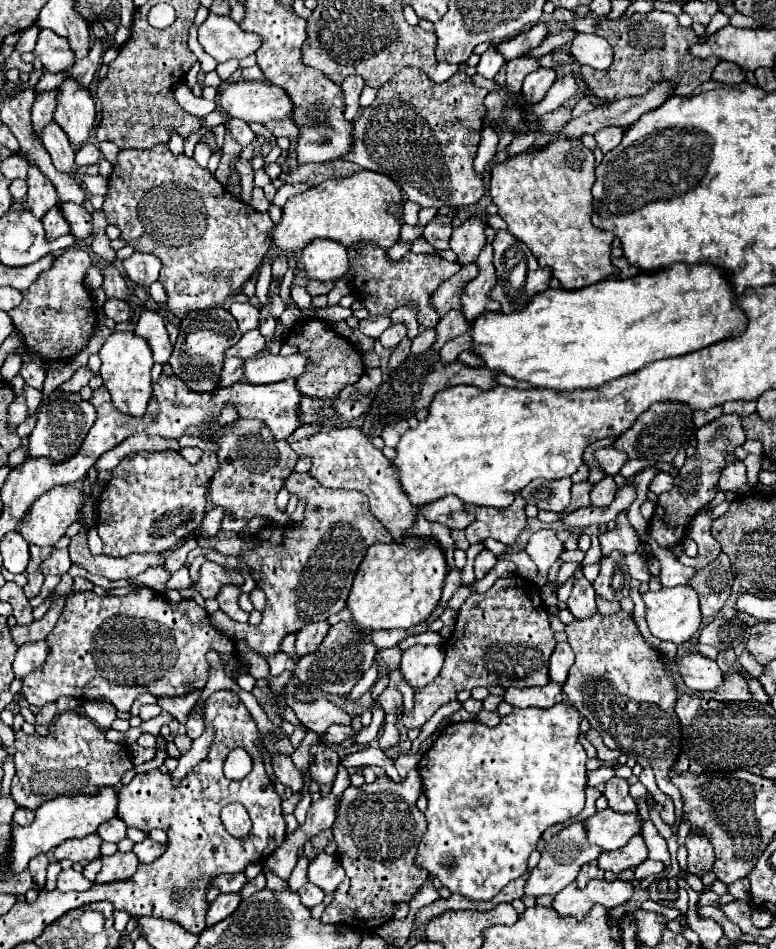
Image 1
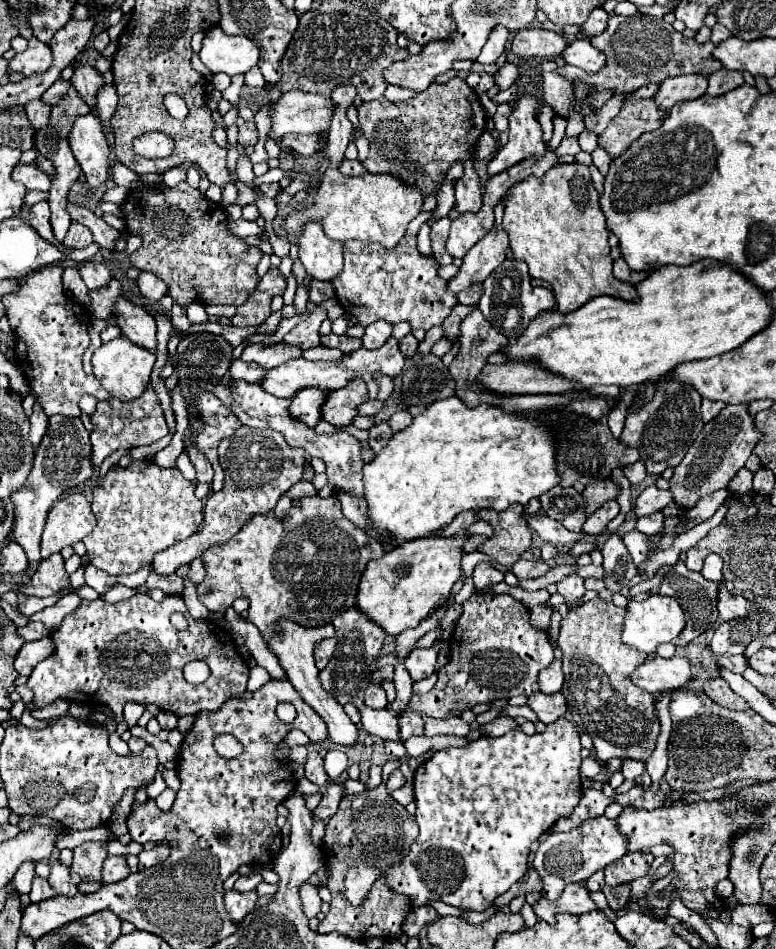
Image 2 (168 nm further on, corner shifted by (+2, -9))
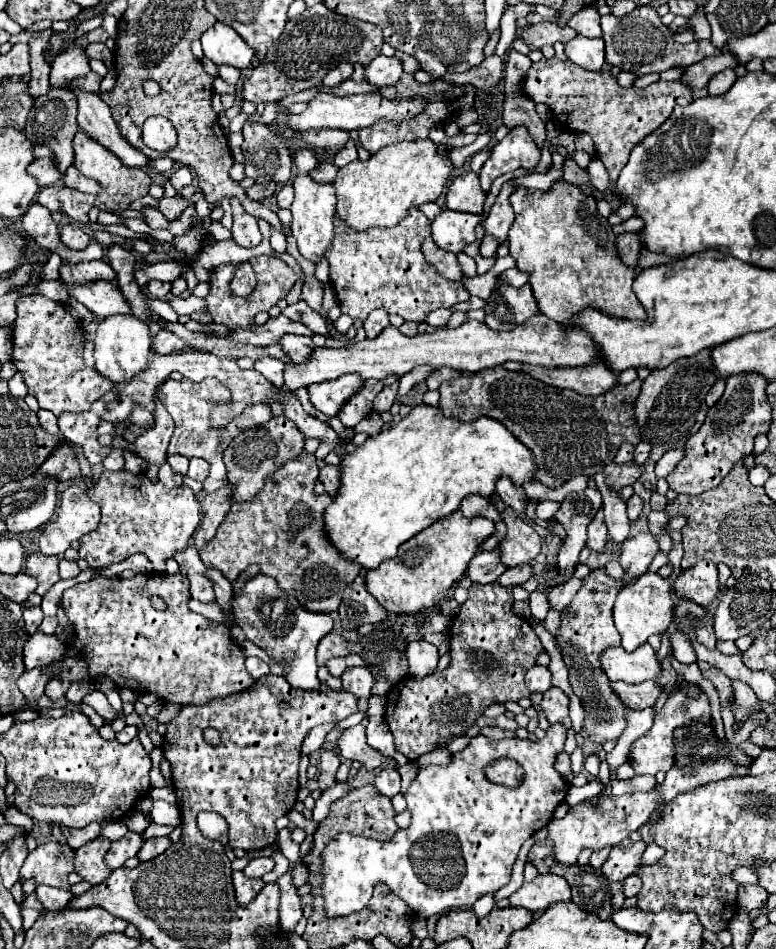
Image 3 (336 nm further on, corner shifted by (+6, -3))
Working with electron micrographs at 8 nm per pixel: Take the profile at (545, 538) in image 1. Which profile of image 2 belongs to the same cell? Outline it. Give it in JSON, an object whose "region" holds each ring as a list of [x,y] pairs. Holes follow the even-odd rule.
{"region":[[[518,560],[514,566],[512,566],[512,574],[518,578],[518,580],[526,580],[526,578],[540,578],[542,574],[546,574],[548,570],[548,564],[542,562],[542,560]]]}

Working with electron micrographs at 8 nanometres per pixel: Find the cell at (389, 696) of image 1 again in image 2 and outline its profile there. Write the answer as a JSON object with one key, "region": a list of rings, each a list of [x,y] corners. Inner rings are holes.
{"region":[[[370,682],[370,688],[366,688],[366,692],[364,692],[364,704],[370,706],[370,708],[376,708],[376,710],[386,708],[388,702],[386,702],[384,690],[382,690],[378,684]]]}

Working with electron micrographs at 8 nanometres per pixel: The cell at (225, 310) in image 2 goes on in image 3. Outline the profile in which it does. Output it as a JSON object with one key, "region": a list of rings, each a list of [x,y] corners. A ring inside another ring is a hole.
{"region":[[[188,296],[188,298],[172,298],[170,306],[176,314],[194,314],[194,312],[204,312],[206,310],[206,302],[204,298],[196,298],[196,296]]]}

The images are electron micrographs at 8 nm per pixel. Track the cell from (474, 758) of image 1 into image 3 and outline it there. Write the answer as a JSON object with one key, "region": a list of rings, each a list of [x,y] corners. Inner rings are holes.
{"region":[[[562,722],[552,724],[552,726],[546,730],[546,736],[544,736],[542,740],[522,740],[522,738],[518,738],[518,736],[514,736],[514,738],[504,738],[504,740],[492,740],[492,738],[488,738],[488,736],[484,736],[484,734],[478,734],[478,736],[470,738],[468,746],[466,746],[462,752],[452,754],[452,760],[450,760],[448,766],[430,764],[430,766],[426,766],[426,768],[420,768],[420,770],[418,770],[418,776],[412,780],[410,788],[408,788],[406,794],[404,794],[404,798],[406,798],[406,802],[408,802],[408,810],[412,812],[412,822],[410,822],[410,826],[408,826],[406,830],[398,830],[398,832],[394,834],[394,838],[388,840],[388,842],[378,842],[378,840],[370,840],[370,838],[362,838],[362,836],[352,836],[352,834],[338,834],[338,838],[334,838],[334,840],[326,846],[326,850],[324,850],[324,854],[322,854],[322,858],[324,858],[324,870],[322,870],[322,874],[324,874],[322,896],[324,896],[324,900],[326,900],[326,912],[328,912],[328,916],[346,916],[346,914],[352,914],[352,912],[362,910],[362,906],[366,906],[368,900],[372,898],[373,888],[378,882],[384,882],[398,898],[402,898],[402,900],[404,900],[418,916],[422,916],[422,918],[430,918],[430,916],[434,916],[434,914],[442,914],[444,910],[448,910],[448,908],[452,908],[452,906],[456,906],[456,908],[470,908],[470,906],[472,906],[478,898],[482,898],[484,894],[494,894],[498,888],[506,886],[506,884],[510,882],[512,866],[514,866],[514,862],[516,862],[516,858],[518,858],[518,852],[520,852],[522,844],[524,844],[536,830],[544,828],[544,826],[552,820],[554,810],[556,810],[558,804],[564,802],[564,798],[566,798],[568,782],[566,782],[564,776],[554,768],[556,756],[564,750],[564,742],[566,742],[566,726],[564,726]],[[500,758],[512,758],[512,760],[516,760],[516,762],[522,766],[524,778],[522,778],[522,782],[520,782],[516,788],[508,788],[508,786],[490,782],[490,780],[486,778],[486,772],[484,772],[484,770],[486,770],[490,764],[494,764],[496,760],[500,760]]]}

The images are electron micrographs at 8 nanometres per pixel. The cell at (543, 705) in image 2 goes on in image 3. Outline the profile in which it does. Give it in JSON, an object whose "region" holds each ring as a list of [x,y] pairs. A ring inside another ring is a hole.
{"region":[[[550,688],[544,692],[540,708],[544,710],[550,724],[562,722],[568,716],[568,696],[560,688]]]}

